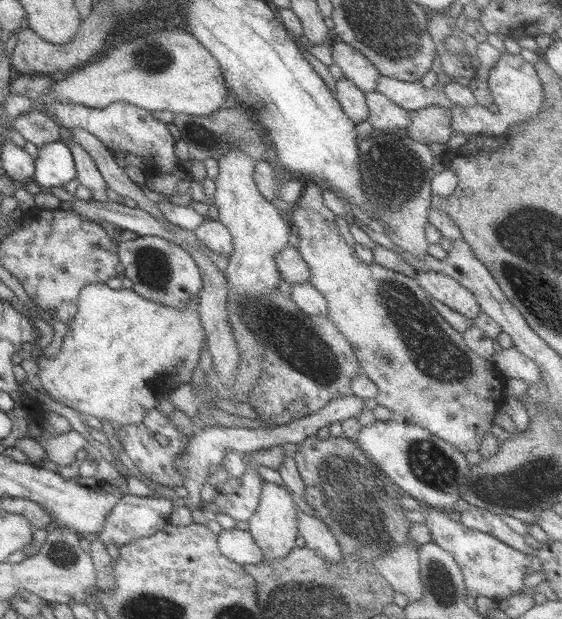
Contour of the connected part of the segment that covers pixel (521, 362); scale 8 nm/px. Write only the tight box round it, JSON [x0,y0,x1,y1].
[491,346,541,386]

